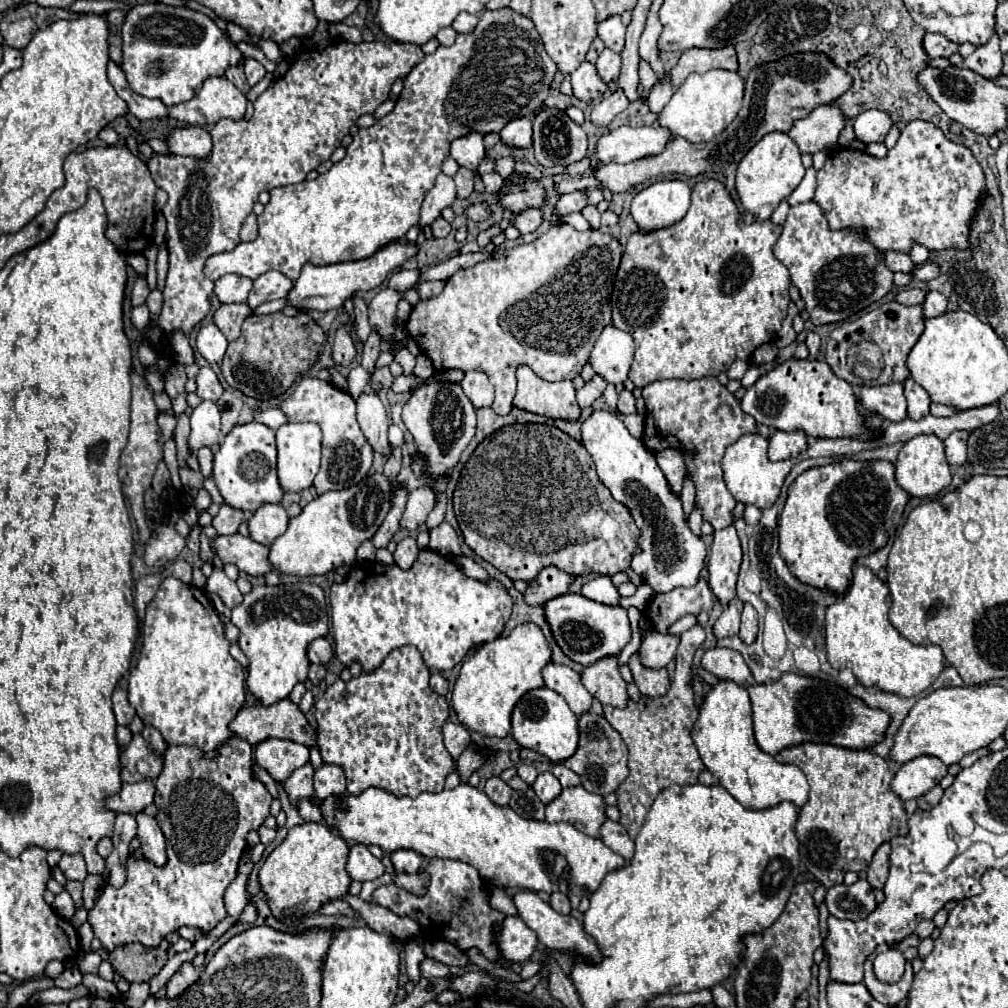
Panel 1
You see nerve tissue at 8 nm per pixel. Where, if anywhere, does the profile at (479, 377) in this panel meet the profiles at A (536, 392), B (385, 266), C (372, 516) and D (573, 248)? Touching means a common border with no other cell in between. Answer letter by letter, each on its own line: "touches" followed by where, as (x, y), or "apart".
A: apart
B: apart
C: apart
D: touches (489, 381)

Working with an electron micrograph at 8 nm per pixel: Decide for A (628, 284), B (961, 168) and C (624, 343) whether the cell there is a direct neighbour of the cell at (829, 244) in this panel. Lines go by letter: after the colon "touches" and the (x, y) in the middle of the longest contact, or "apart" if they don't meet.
A: touches (779, 259)
B: touches (846, 227)
C: apart

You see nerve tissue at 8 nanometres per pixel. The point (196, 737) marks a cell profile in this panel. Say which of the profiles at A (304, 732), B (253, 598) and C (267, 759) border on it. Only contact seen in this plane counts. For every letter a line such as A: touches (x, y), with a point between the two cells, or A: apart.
A: touches (233, 719)
B: touches (246, 678)
C: apart

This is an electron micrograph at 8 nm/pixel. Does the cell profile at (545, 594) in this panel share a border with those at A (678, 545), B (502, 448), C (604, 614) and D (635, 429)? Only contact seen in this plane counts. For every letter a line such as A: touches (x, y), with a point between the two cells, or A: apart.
A: apart
B: touches (555, 567)
C: touches (554, 597)
D: apart

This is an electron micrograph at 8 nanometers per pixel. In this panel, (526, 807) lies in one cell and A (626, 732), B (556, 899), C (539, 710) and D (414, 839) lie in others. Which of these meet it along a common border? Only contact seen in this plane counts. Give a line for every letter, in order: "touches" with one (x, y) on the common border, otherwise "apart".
A: apart
B: apart
C: apart
D: touches (523, 817)

